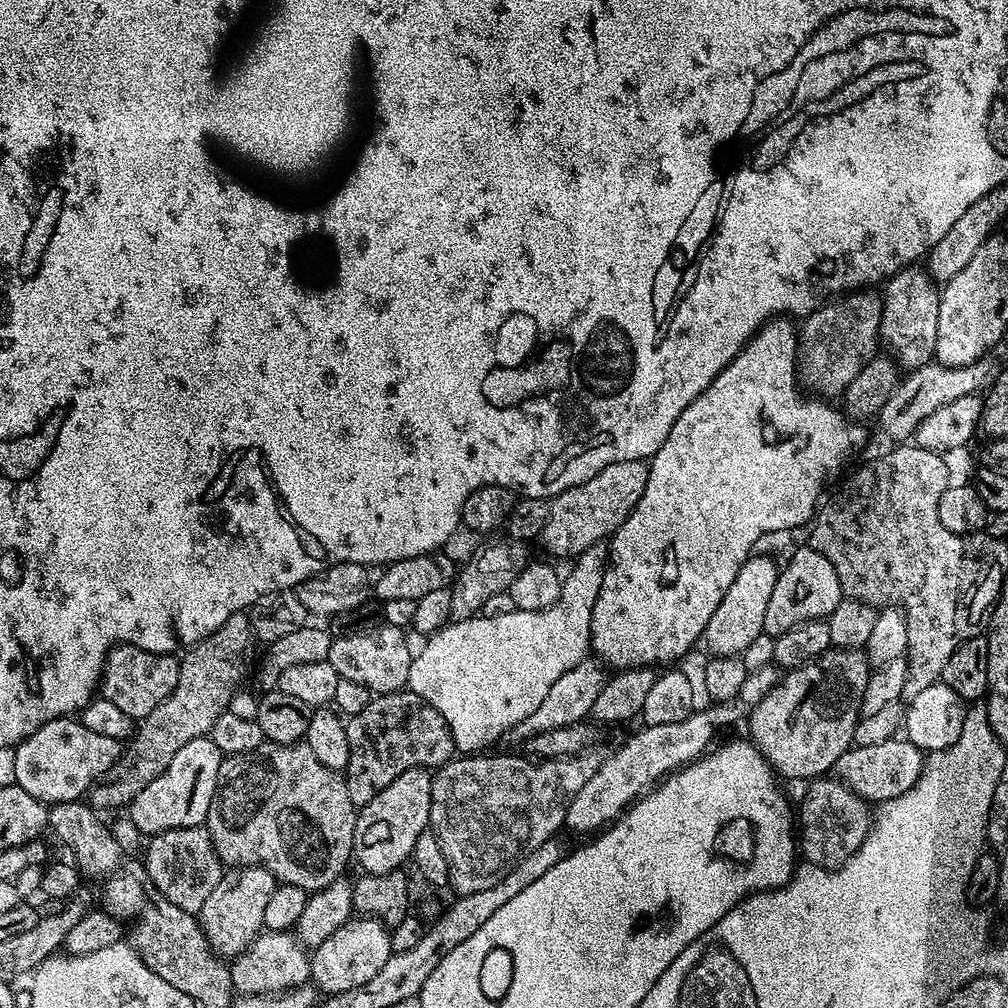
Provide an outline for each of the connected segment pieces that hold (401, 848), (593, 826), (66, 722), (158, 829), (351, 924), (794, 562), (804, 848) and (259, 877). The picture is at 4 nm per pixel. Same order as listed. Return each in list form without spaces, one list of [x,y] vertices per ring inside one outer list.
[[[411,768],[386,790],[382,790],[365,808],[359,809],[352,843],[352,855],[355,863],[360,863],[367,874],[386,874],[403,869],[409,863],[414,844],[429,827],[432,815],[432,777],[427,768]]]
[[[767,664],[762,666],[762,670],[748,673],[746,682],[742,682],[742,690],[738,690],[733,700],[709,703],[709,708],[701,707],[693,711],[692,716],[682,722],[641,727],[642,730],[632,735],[620,750],[605,757],[599,770],[583,784],[574,802],[568,805],[565,827],[580,834],[592,832],[586,834],[589,835],[615,821],[628,805],[652,785],[701,759],[709,751],[708,743],[715,738],[716,731],[730,727],[735,720],[743,721],[751,716],[758,702],[762,702],[762,698],[766,698],[766,694],[770,694],[770,690],[774,690],[781,679],[781,673],[772,664]]]
[[[61,718],[46,722],[41,728],[34,730],[34,734],[15,745],[15,749],[15,783],[22,790],[26,790],[26,794],[34,794],[34,798],[51,806],[81,799],[88,789],[103,777],[104,772],[110,770],[110,766],[114,766],[114,762],[121,754],[122,744],[114,738],[106,738],[106,734],[94,734],[94,730],[86,730],[86,726],[82,726],[79,719]]]
[[[208,736],[194,738],[194,742],[186,742],[186,746],[182,746],[182,750],[174,754],[174,762],[170,762],[170,766],[166,766],[166,770],[162,770],[162,774],[158,774],[158,778],[154,778],[154,782],[150,782],[150,786],[146,786],[146,790],[142,790],[142,794],[138,794],[138,798],[134,798],[128,805],[126,815],[132,819],[133,826],[138,831],[145,832],[145,837],[148,838],[175,828],[201,827],[208,819],[210,802],[216,793],[221,759],[222,754],[218,746],[214,746]]]
[[[350,919],[341,928],[334,930],[334,934],[330,934],[330,938],[322,942],[322,946],[311,949],[311,983],[324,994],[354,990],[354,986],[370,982],[370,978],[374,978],[374,974],[378,974],[378,970],[386,966],[392,953],[391,931],[380,920]]]
[[[804,546],[789,558],[788,565],[780,568],[778,582],[774,582],[770,603],[766,605],[763,635],[775,638],[786,634],[786,630],[794,630],[794,626],[802,622],[823,620],[832,613],[841,599],[840,583],[834,566],[830,566],[830,561],[822,558],[818,550]]]
[[[817,778],[807,788],[808,793],[800,808],[798,804],[799,851],[807,863],[814,864],[817,868],[841,868],[868,837],[868,830],[874,823],[869,805],[835,778]]]
[[[237,868],[225,871],[223,880],[214,886],[206,906],[198,913],[201,924],[206,926],[208,942],[224,958],[232,958],[247,950],[256,941],[258,933],[264,928],[266,902],[274,894],[277,879],[265,868]]]

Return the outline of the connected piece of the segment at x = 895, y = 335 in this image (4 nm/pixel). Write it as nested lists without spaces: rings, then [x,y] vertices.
[[[909,266],[889,276],[883,288],[880,344],[888,347],[887,355],[904,370],[933,363],[938,342],[938,306],[941,294],[936,281],[923,267]]]

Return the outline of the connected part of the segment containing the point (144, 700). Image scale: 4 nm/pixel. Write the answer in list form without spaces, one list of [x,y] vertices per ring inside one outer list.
[[[117,644],[104,661],[102,696],[139,722],[172,693],[174,686],[178,686],[179,673],[180,660],[175,655],[142,650],[133,644]]]

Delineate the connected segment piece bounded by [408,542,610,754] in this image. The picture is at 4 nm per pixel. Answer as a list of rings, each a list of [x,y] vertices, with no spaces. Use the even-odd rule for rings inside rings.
[[[607,543],[590,546],[575,557],[568,576],[563,577],[560,597],[554,606],[537,612],[521,612],[486,616],[477,614],[468,620],[449,623],[431,637],[424,649],[412,657],[408,688],[427,704],[434,706],[446,722],[457,749],[464,754],[480,754],[496,739],[503,737],[522,718],[530,718],[548,694],[550,686],[562,678],[574,666],[589,655],[592,642],[592,615],[594,602],[598,602],[598,590],[602,590],[602,578],[610,555]]]

